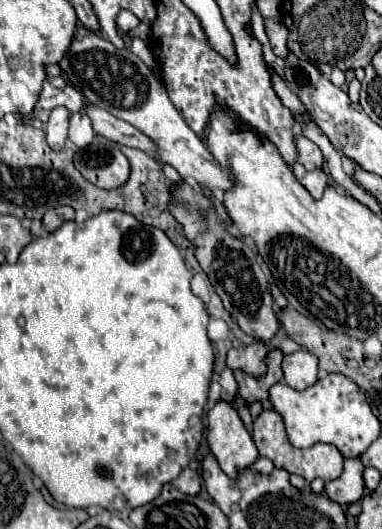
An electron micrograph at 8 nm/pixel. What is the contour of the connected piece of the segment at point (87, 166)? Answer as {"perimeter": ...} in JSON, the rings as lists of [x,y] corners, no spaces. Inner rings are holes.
{"perimeter":[[[93,142],[73,156],[75,168],[95,186],[111,190],[119,188],[129,178],[129,162],[113,144]]]}

